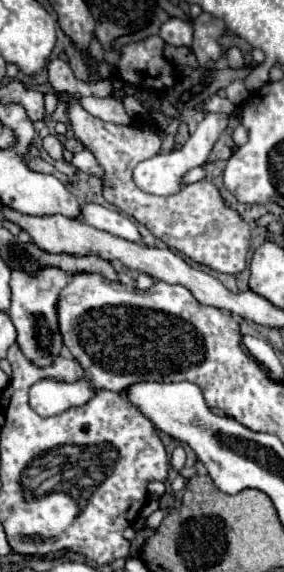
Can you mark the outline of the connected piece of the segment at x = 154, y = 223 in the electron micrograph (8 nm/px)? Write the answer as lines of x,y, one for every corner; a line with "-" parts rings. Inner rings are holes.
77,100
69,102
69,122
77,138
87,150
93,152
103,168
103,196
107,202
147,226
149,232
163,240
169,248
183,252
199,264
225,274
237,274
245,268
245,256
251,240
249,224
239,216
239,212
225,204
219,188
213,182
199,180
173,196
153,196
141,192
137,184
133,184
133,168
141,160
159,154
161,140
155,126
147,122
143,126
119,126
113,122
103,122
85,112

